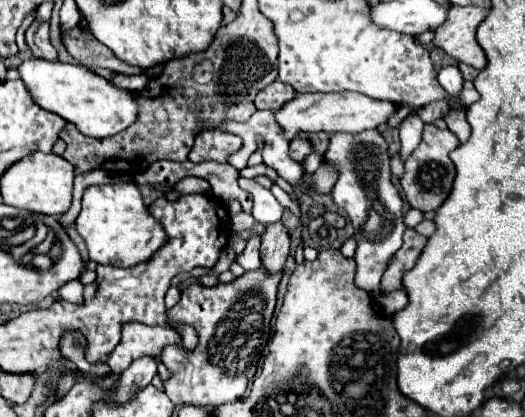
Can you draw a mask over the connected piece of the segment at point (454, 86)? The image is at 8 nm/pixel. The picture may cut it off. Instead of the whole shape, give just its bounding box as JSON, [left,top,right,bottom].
[437,67,463,109]

